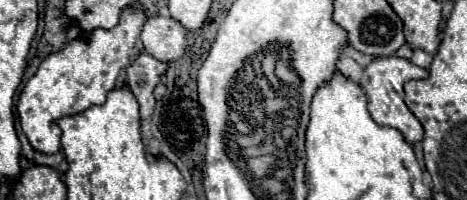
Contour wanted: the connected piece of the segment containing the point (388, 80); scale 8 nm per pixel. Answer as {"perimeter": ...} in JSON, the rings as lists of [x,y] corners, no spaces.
{"perimeter":[[[382,56],[382,58],[374,58],[368,64],[368,68],[364,70],[362,80],[360,80],[360,86],[364,88],[364,92],[368,96],[368,110],[374,118],[374,122],[400,130],[408,144],[420,142],[424,138],[424,128],[418,122],[418,118],[404,104],[404,84],[408,80],[424,80],[424,78],[428,78],[428,70],[412,64],[410,60],[404,60],[398,56]]]}

